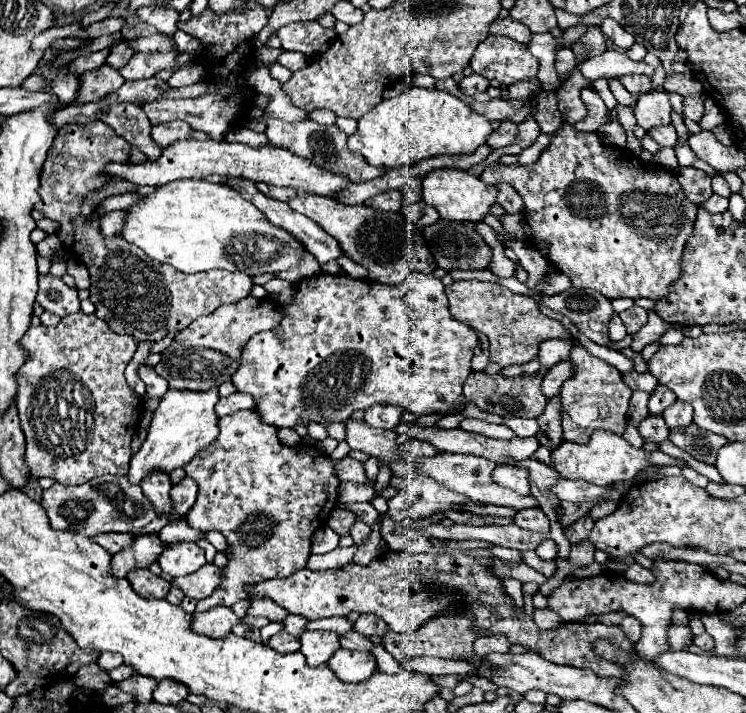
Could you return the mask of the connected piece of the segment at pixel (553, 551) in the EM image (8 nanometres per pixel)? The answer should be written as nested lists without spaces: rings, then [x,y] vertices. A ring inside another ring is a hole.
[[[544,540],[538,548],[536,548],[536,554],[542,558],[542,560],[554,560],[556,554],[558,554],[558,546],[554,540]]]

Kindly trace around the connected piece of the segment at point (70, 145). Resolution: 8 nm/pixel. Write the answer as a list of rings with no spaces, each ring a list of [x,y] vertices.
[[[100,120],[88,124],[70,124],[58,130],[54,144],[40,176],[38,210],[60,222],[58,236],[72,258],[86,264],[90,270],[90,302],[96,306],[96,316],[106,320],[118,334],[128,334],[136,342],[162,340],[168,330],[182,330],[196,318],[214,312],[222,304],[238,302],[252,290],[252,278],[243,272],[210,270],[184,274],[168,264],[154,262],[138,246],[128,244],[122,236],[104,238],[98,228],[98,212],[90,220],[80,216],[80,206],[86,194],[100,190],[106,184],[102,168],[110,162],[128,162],[130,144],[120,138],[110,126]]]

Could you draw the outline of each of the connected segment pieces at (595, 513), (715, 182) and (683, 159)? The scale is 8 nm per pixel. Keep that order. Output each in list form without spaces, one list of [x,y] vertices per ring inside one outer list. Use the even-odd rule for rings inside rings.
[[[606,500],[606,502],[600,502],[600,504],[594,504],[590,510],[588,510],[588,516],[592,520],[598,520],[598,518],[603,518],[612,514],[617,508],[616,502],[612,500]]]
[[[718,174],[718,176],[714,176],[712,178],[712,190],[714,190],[714,194],[718,194],[718,196],[724,196],[724,198],[730,198],[730,186],[726,184],[726,180]]]
[[[680,142],[680,144],[676,144],[676,146],[674,146],[674,150],[676,150],[676,158],[678,158],[680,166],[690,166],[690,164],[696,160],[694,152],[690,150],[690,146],[688,146],[686,142]]]

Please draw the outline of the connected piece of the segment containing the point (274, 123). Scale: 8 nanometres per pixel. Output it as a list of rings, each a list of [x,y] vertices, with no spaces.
[[[264,116],[266,122],[268,122],[268,128],[266,128],[266,136],[270,140],[270,144],[274,146],[280,146],[280,148],[288,148],[290,152],[294,154],[300,154],[302,158],[314,162],[316,166],[322,166],[322,170],[330,170],[334,174],[342,174],[346,178],[350,178],[350,182],[358,184],[358,182],[364,182],[364,180],[372,180],[376,176],[376,170],[374,166],[370,166],[358,152],[352,152],[348,146],[346,146],[346,134],[342,130],[338,130],[338,126],[322,126],[314,120],[304,120],[304,122],[296,122],[296,124],[286,124],[286,122],[280,122],[272,116]]]

